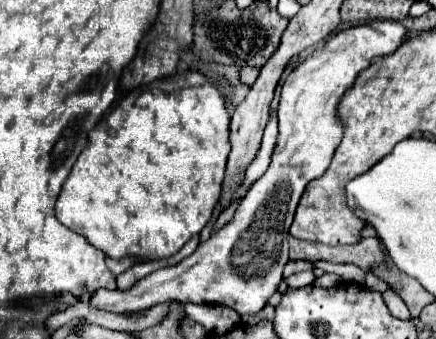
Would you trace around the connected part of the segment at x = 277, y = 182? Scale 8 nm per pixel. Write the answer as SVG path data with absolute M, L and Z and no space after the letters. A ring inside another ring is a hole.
M373 20L363 26L345 28L341 32L335 32L327 44L321 50L315 50L311 56L307 56L303 62L297 64L297 68L285 78L281 100L279 100L279 138L271 156L271 164L267 172L249 188L247 196L241 200L233 220L225 224L219 232L213 232L209 240L201 242L197 250L183 258L179 264L161 268L145 276L143 280L135 282L129 290L97 290L95 296L91 296L91 306L99 310L109 312L137 312L145 310L153 304L161 302L179 302L179 304L221 304L229 306L239 314L255 314L259 312L271 294L277 290L277 286L283 280L283 266L289 260L289 226L295 216L295 208L299 204L299 198L305 190L305 186L313 180L325 174L325 170L331 164L331 158L343 138L343 124L335 114L335 108L341 100L341 96L347 92L347 88L353 86L357 74L365 68L369 68L373 58L389 56L393 54L407 38L407 28L401 22L395 20Z

